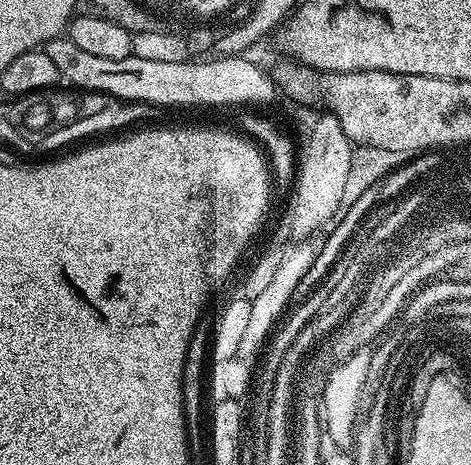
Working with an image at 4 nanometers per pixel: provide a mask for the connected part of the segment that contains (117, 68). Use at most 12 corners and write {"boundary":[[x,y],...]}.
{"boundary":[[46,42],[61,82],[157,106],[261,108],[248,57],[106,60]]}

